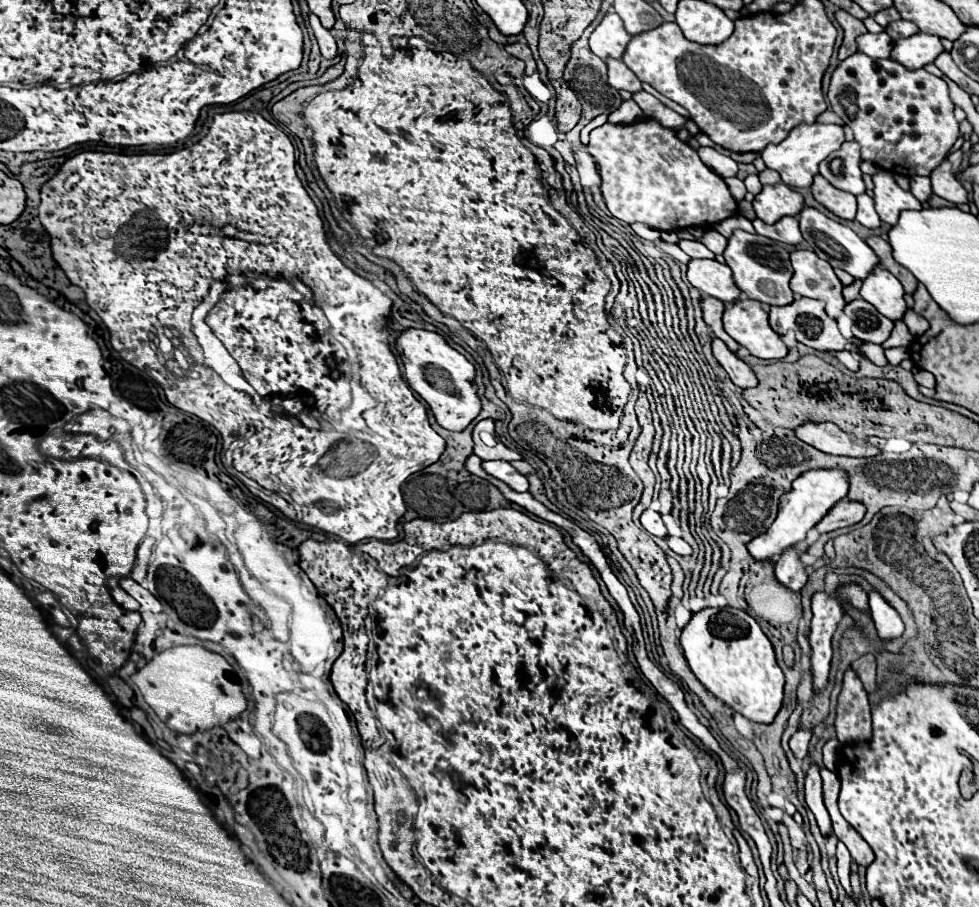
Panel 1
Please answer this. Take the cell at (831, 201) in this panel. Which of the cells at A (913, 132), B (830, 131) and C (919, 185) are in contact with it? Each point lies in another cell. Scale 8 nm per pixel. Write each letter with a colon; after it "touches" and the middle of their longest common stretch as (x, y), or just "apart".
A: apart
B: touches (813, 179)
C: apart

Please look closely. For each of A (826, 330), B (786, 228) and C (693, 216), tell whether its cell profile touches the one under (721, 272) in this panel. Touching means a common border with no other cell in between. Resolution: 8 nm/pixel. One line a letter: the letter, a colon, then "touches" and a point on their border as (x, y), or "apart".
A: apart
B: apart
C: apart

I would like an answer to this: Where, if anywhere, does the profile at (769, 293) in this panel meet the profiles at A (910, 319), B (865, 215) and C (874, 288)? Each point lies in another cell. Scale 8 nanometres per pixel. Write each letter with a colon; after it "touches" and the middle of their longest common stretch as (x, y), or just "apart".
A: apart
B: apart
C: apart

